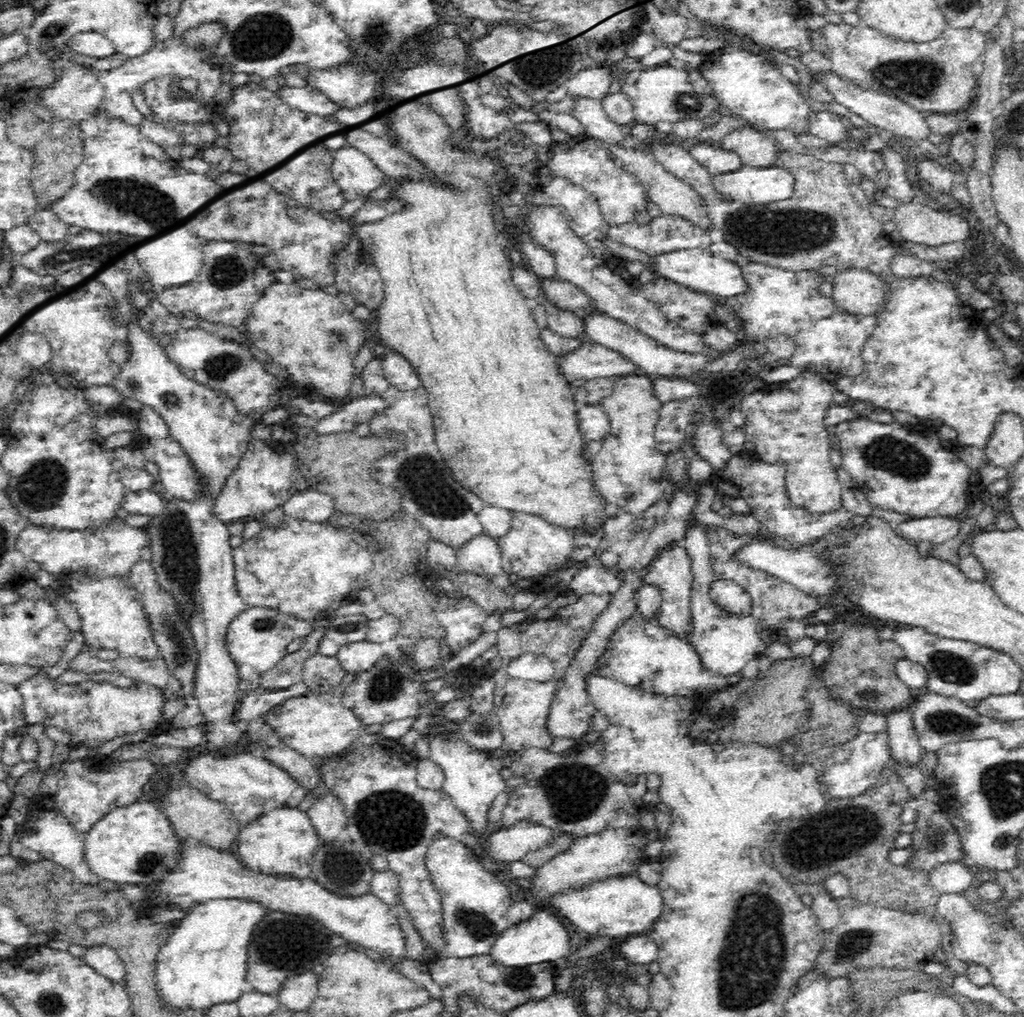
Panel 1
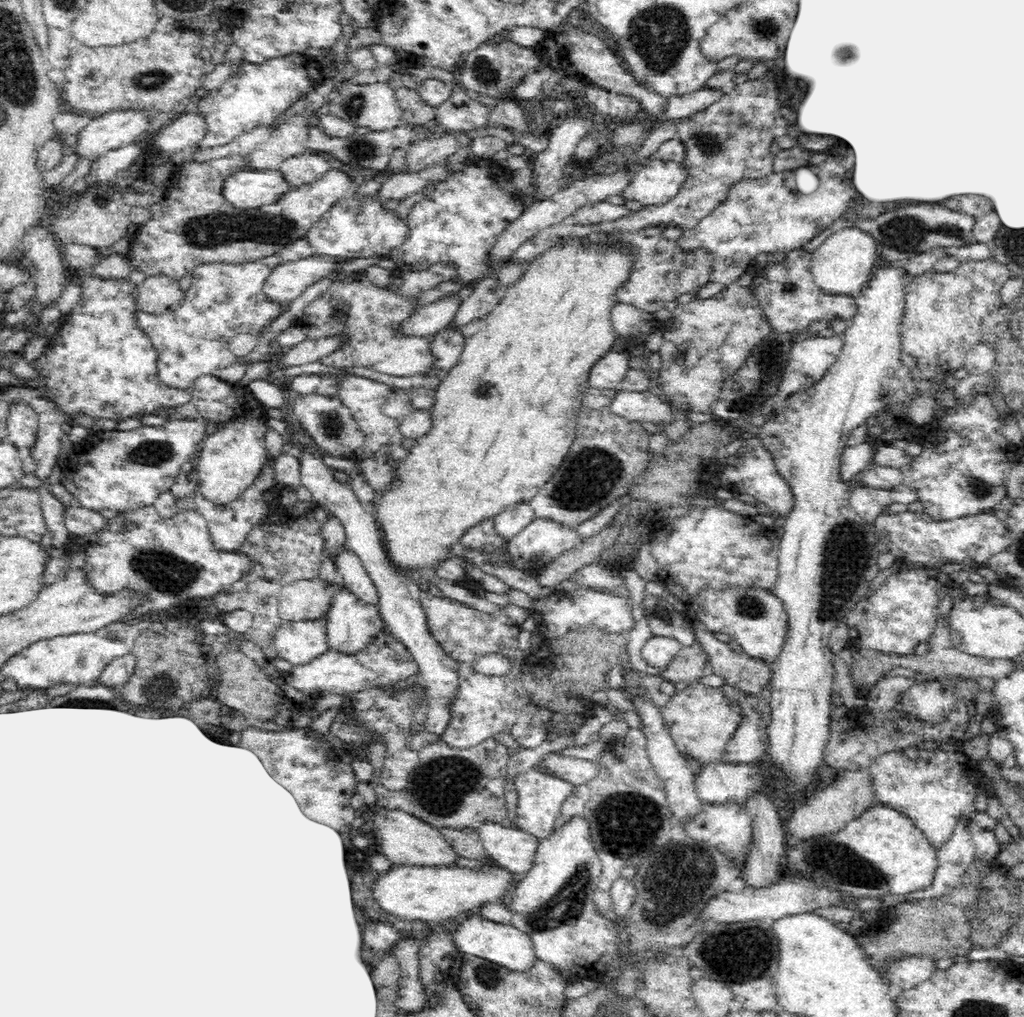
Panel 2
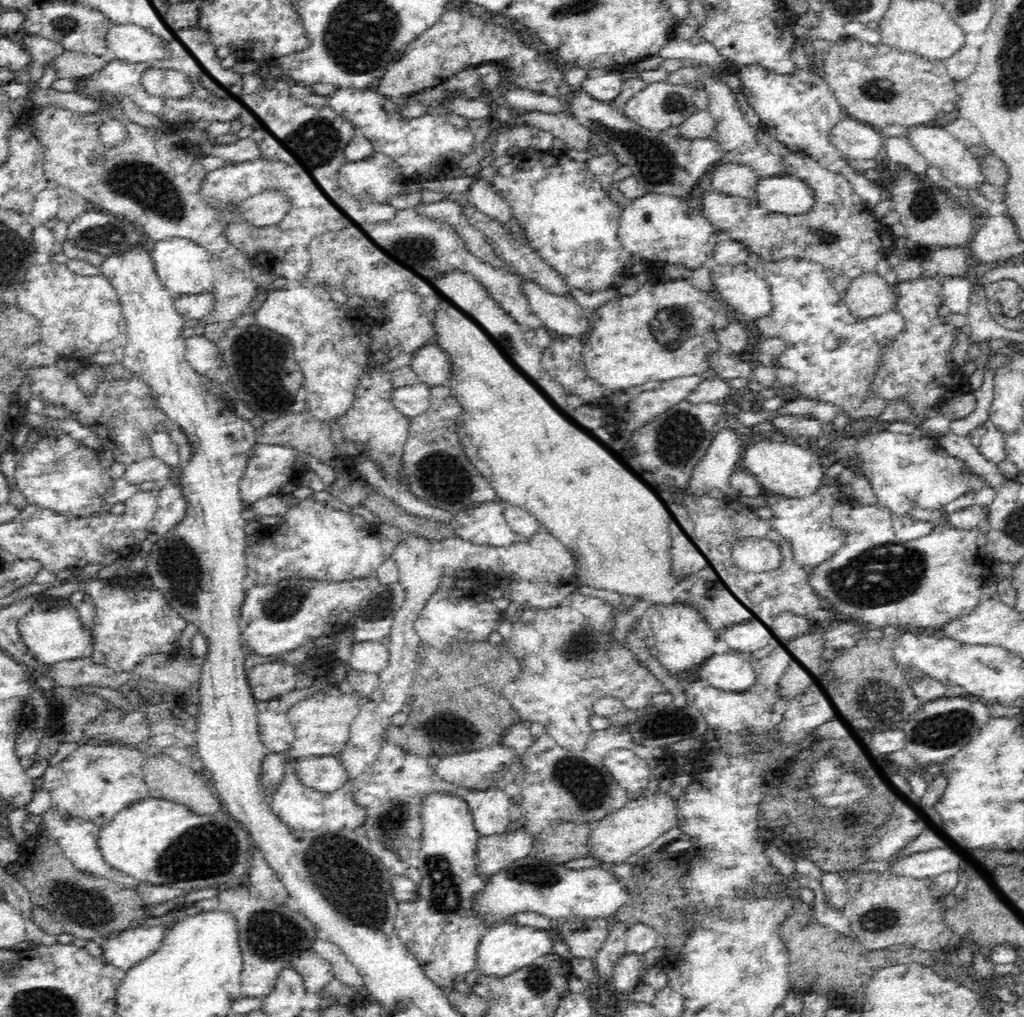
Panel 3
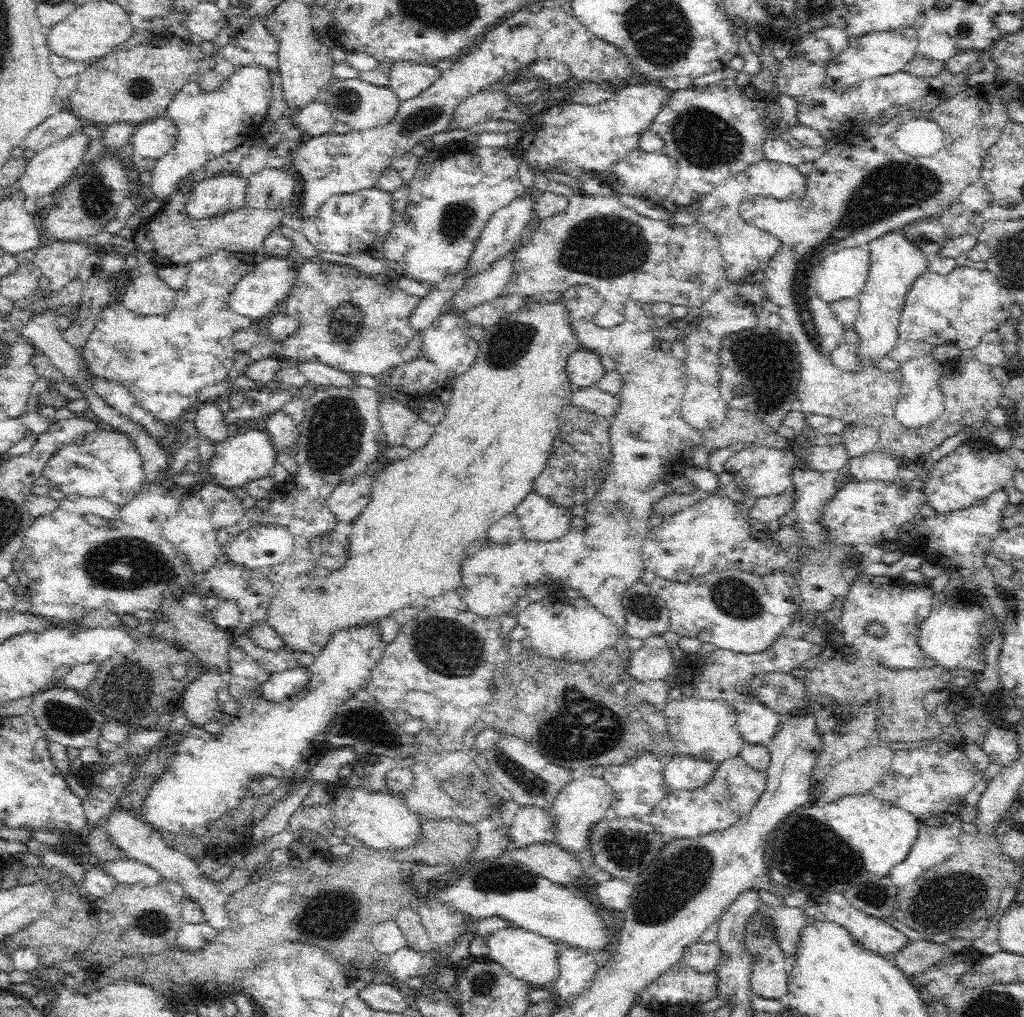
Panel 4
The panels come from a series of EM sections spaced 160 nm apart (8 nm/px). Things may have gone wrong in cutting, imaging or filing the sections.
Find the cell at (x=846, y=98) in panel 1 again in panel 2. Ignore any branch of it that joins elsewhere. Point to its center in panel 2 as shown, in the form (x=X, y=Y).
(x=104, y=133)

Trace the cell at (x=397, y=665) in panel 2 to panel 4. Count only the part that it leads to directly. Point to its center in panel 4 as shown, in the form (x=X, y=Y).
(x=282, y=686)

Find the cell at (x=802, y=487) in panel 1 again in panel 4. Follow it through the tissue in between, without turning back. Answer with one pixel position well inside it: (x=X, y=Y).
(x=234, y=462)

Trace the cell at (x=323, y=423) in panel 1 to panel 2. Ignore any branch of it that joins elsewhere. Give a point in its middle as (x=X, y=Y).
(x=645, y=406)

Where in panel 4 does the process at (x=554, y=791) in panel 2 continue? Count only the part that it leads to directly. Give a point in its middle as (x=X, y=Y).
(x=532, y=826)

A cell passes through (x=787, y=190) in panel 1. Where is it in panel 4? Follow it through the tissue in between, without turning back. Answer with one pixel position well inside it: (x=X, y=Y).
(x=213, y=196)

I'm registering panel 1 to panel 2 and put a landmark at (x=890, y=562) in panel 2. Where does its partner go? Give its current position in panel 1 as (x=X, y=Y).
(x=130, y=567)

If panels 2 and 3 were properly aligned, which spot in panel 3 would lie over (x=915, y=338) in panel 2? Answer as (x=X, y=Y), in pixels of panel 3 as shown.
(x=109, y=336)

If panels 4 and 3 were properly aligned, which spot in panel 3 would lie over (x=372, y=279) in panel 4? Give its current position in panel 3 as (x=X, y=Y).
(x=644, y=286)

